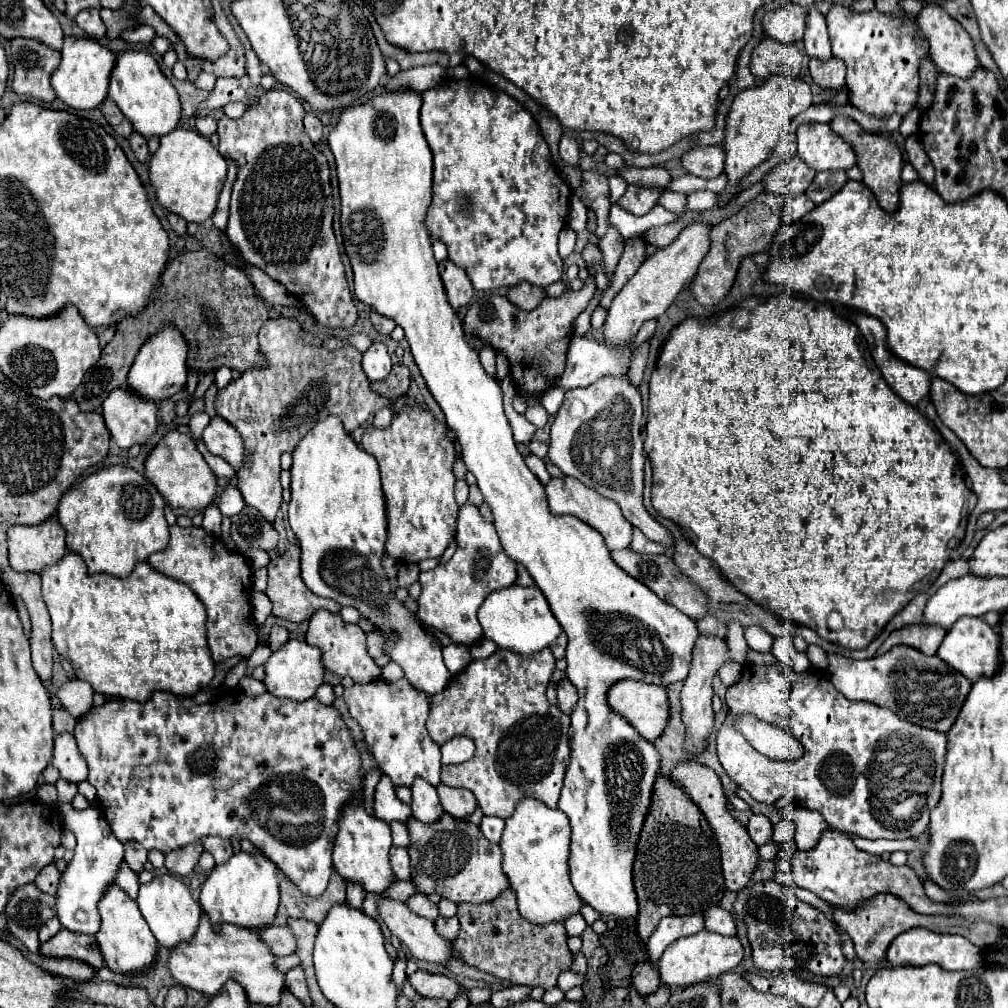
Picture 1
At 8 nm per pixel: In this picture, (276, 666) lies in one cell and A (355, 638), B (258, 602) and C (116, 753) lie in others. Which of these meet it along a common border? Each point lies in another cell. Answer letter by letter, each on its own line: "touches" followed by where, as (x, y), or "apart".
A: touches (320, 649)
B: apart
C: touches (288, 698)

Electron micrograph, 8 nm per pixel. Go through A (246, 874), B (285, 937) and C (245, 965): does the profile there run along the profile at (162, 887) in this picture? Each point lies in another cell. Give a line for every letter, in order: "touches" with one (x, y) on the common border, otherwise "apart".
A: touches (200, 907)
B: apart
C: touches (192, 936)

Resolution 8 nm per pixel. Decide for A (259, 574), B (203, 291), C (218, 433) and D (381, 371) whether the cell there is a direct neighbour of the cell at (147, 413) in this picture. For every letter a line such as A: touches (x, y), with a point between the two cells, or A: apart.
A: apart
B: touches (110, 394)
C: apart
D: apart

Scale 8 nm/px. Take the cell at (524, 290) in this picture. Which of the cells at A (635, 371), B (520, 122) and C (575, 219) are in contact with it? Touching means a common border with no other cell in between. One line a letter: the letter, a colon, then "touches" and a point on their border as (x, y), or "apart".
A: apart
B: touches (529, 282)
C: apart

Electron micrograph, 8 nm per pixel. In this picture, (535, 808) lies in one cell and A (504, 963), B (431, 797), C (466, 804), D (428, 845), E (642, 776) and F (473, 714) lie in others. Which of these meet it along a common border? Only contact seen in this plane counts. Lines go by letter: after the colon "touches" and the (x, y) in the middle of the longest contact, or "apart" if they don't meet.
A: touches (524, 918)
B: apart
C: apart
D: touches (502, 866)
E: touches (567, 854)
F: touches (534, 799)

